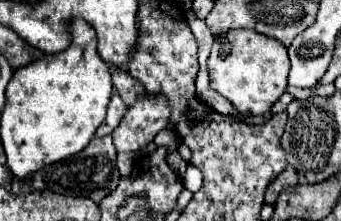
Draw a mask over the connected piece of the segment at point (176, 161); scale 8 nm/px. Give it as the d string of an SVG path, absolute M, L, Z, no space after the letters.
M175 148L175 150L171 150L169 154L167 154L167 164L179 174L179 176L183 176L185 174L185 168L187 168L187 162L181 158L181 154L179 154L179 150Z

